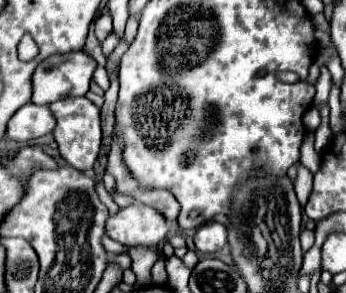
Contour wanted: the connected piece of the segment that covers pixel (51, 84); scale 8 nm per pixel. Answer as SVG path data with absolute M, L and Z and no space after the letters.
M83 51L51 55L39 63L33 73L35 105L49 105L63 97L83 97L89 91L89 81L95 71L95 61Z

